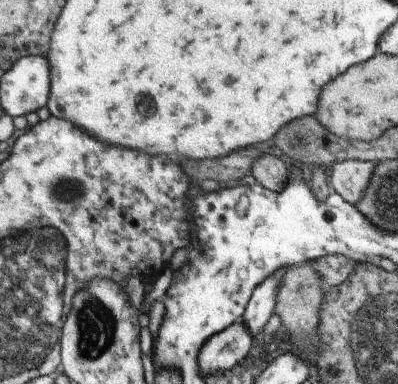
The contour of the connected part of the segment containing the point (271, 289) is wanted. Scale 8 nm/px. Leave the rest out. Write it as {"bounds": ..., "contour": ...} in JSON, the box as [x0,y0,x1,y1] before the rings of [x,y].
{"bounds":[242,270,283,340],"contour":[[[283,270],[270,274],[264,282],[256,286],[250,300],[248,300],[242,321],[250,328],[255,340],[260,339],[264,325],[276,308],[276,298],[278,298],[282,275]]]}

